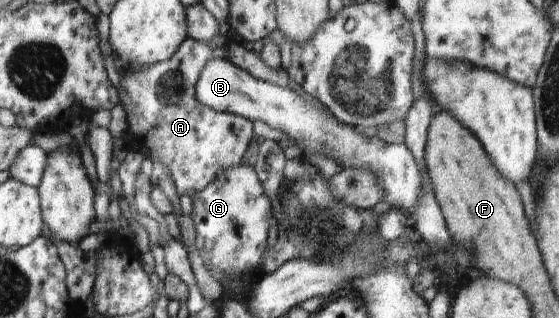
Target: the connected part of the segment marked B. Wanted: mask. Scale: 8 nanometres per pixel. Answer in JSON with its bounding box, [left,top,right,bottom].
[195,58,426,216]

